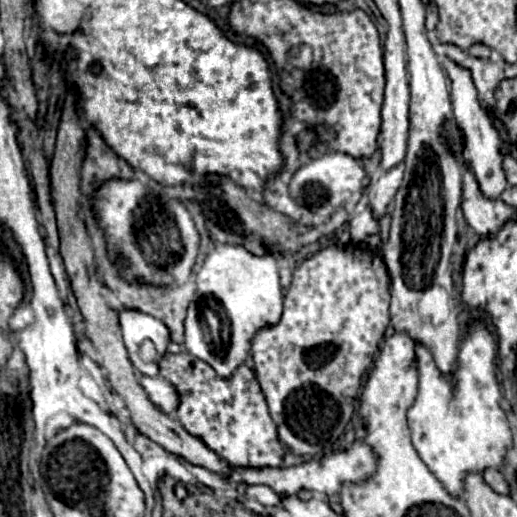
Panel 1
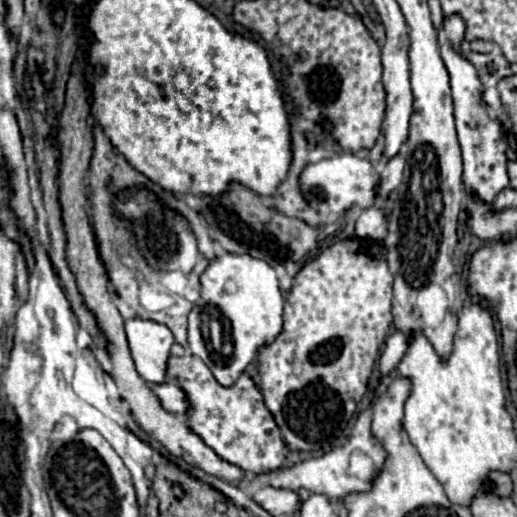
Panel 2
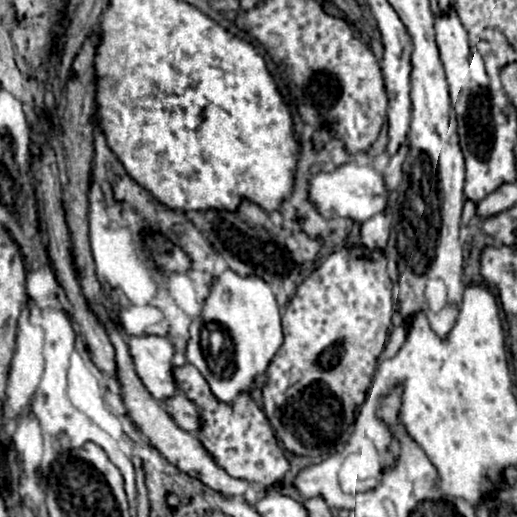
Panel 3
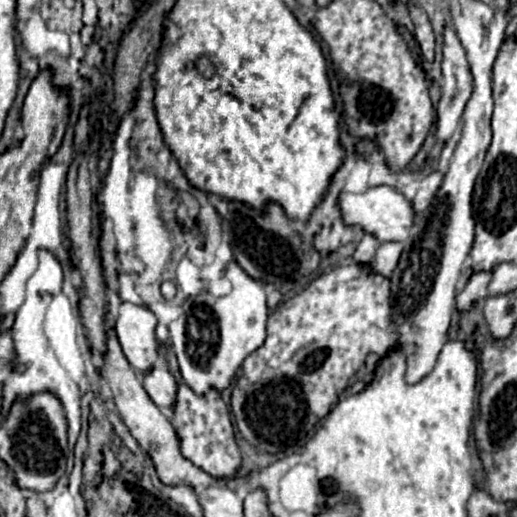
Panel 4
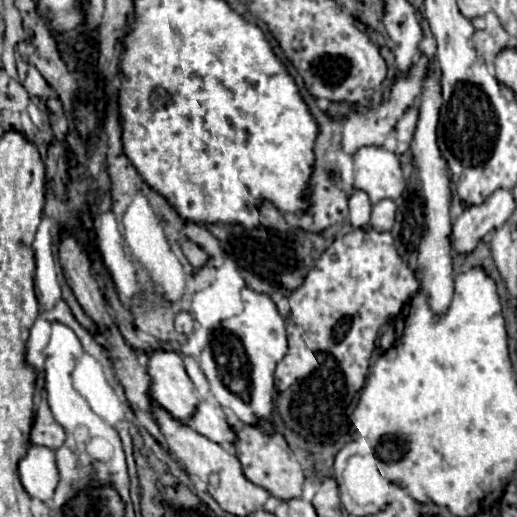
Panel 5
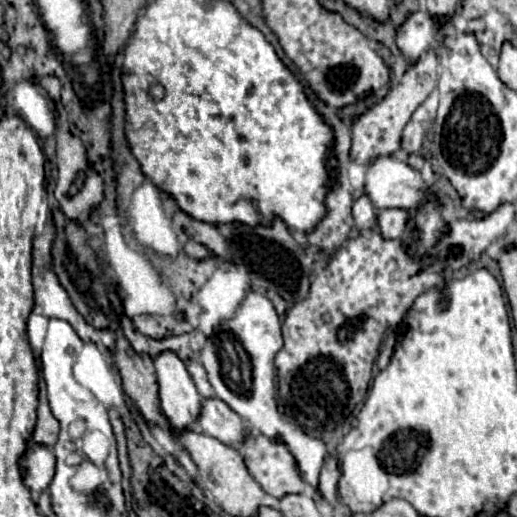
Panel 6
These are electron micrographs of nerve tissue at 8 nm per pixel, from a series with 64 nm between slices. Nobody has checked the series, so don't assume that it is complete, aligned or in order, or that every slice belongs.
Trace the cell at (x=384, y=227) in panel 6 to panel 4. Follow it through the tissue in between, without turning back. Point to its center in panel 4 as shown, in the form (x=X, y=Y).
(x=386, y=258)

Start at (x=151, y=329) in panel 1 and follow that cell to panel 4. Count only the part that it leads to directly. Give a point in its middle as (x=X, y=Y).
(x=136, y=324)

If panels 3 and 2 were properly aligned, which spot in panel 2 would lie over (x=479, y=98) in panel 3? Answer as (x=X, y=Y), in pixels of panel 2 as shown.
(x=477, y=107)

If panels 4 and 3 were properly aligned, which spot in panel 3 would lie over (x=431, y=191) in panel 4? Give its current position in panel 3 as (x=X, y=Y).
(x=405, y=156)

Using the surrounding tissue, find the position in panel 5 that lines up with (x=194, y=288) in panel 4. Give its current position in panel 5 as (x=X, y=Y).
(x=207, y=312)

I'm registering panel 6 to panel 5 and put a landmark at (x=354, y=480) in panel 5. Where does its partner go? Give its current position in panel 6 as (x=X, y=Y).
(x=351, y=472)

